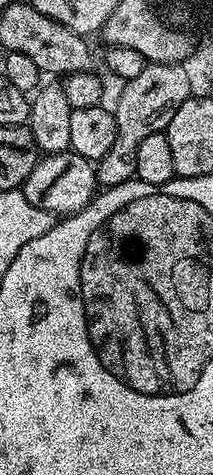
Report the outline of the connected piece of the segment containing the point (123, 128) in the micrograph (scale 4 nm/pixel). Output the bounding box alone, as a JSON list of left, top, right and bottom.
[95,63,192,189]

